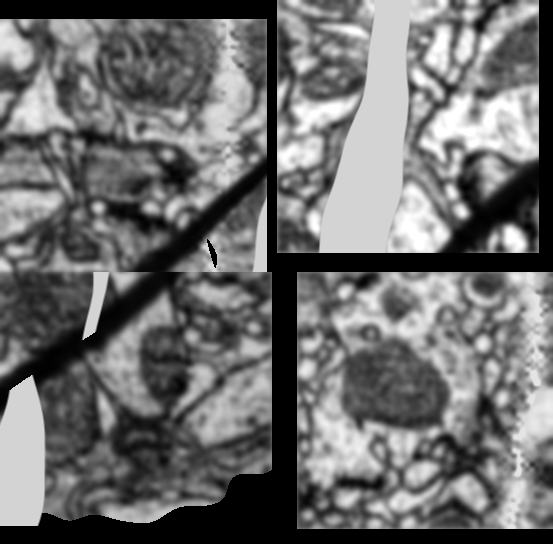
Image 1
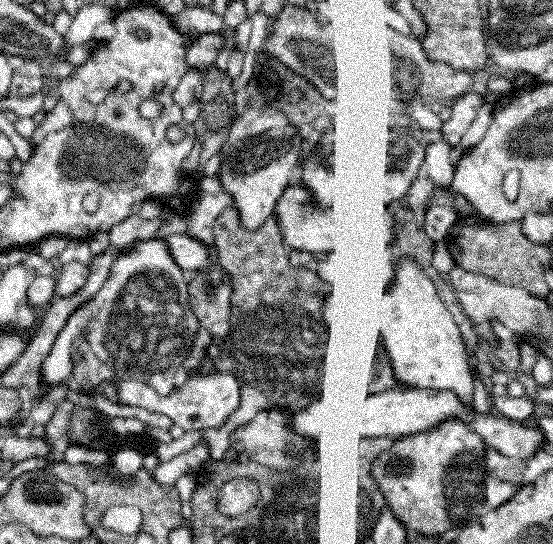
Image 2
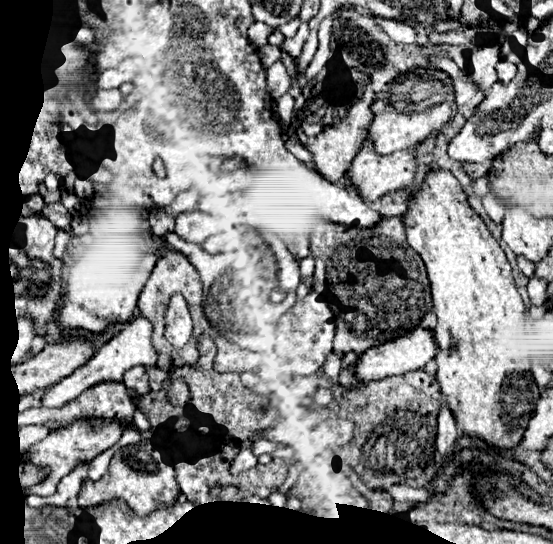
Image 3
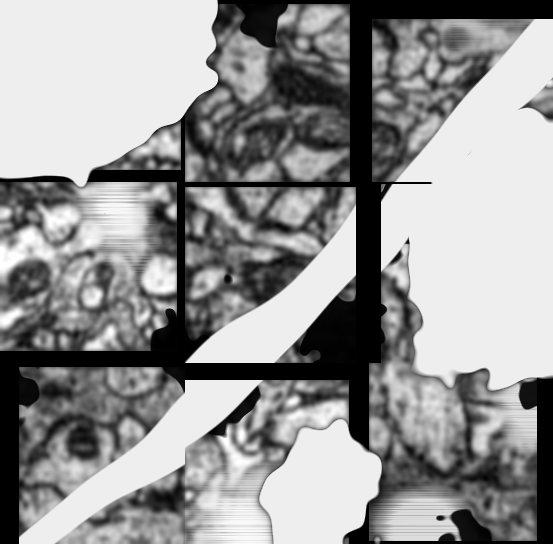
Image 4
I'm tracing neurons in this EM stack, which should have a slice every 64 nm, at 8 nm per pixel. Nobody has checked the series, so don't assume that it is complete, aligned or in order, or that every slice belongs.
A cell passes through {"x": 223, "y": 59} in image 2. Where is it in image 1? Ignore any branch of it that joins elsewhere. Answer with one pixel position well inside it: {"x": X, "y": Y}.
{"x": 508, "y": 314}

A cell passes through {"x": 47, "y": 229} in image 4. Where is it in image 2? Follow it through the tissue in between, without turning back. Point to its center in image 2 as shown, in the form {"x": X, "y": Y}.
{"x": 40, "y": 294}

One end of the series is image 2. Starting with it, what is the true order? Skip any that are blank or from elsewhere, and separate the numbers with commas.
2, 1, 3, 4

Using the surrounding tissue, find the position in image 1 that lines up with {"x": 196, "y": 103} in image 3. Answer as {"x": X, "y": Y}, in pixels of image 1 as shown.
{"x": 409, "y": 392}

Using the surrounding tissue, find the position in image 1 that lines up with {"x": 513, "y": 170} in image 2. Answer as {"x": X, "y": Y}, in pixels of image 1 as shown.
{"x": 521, "y": 92}

